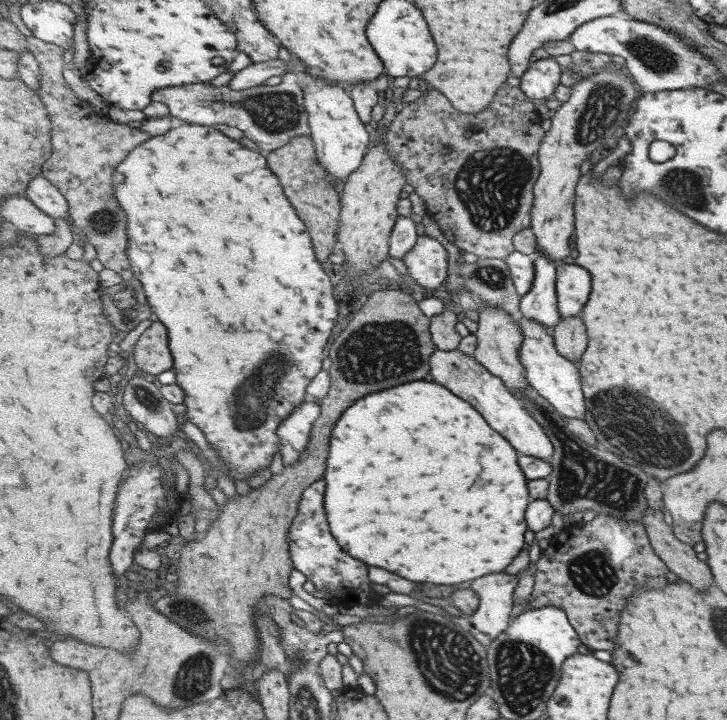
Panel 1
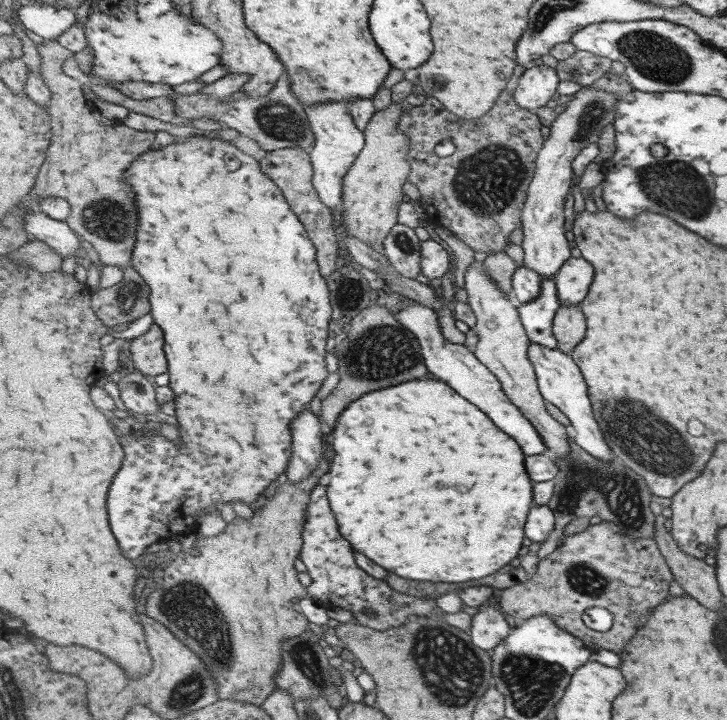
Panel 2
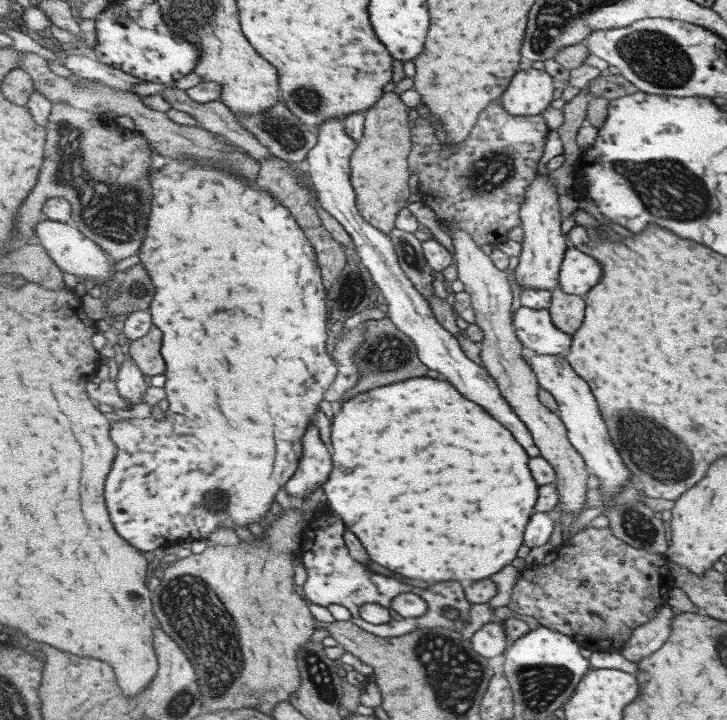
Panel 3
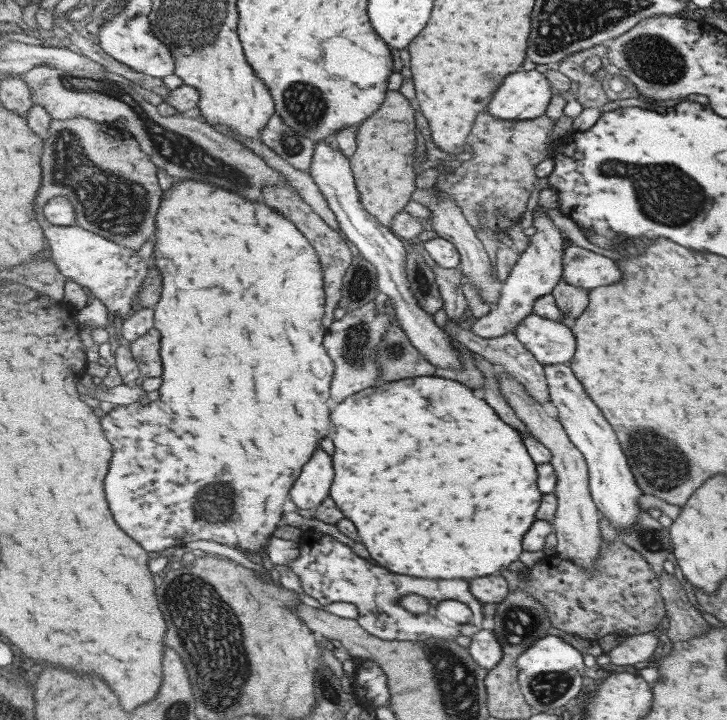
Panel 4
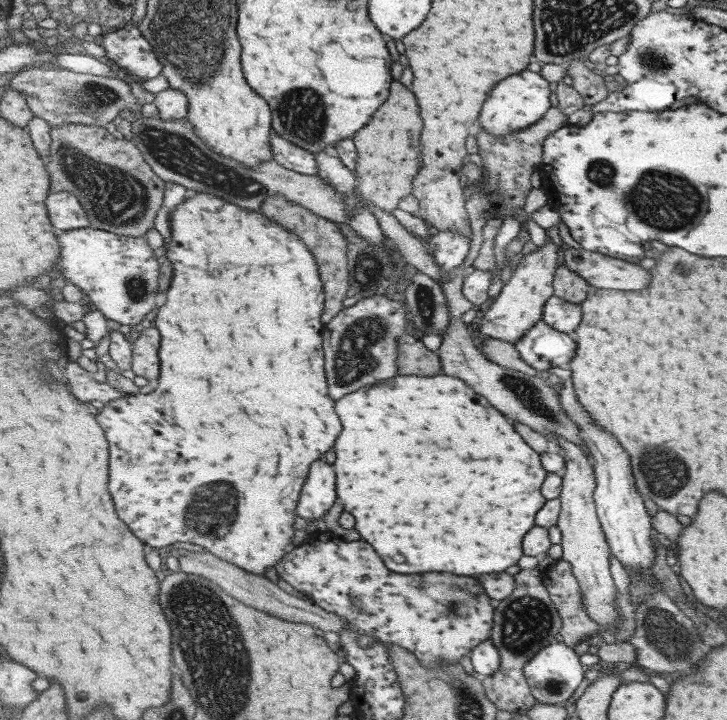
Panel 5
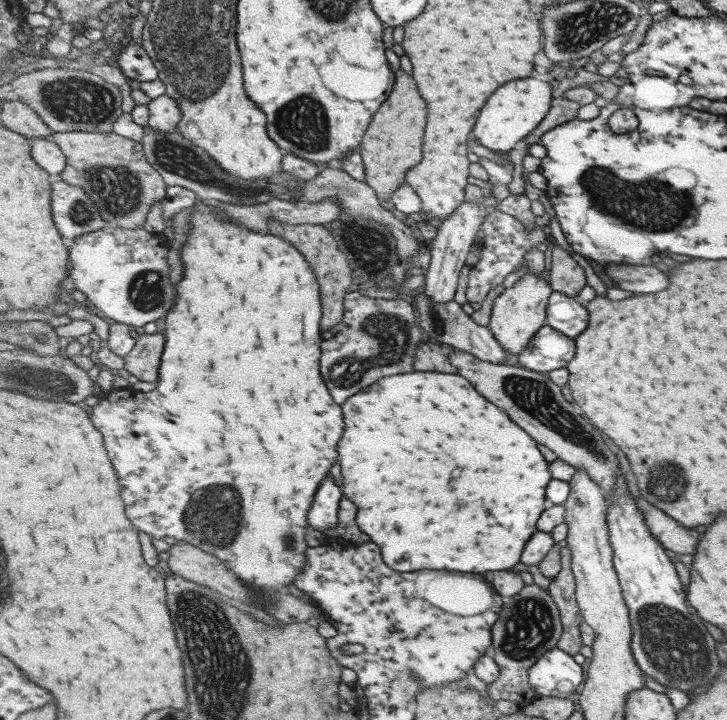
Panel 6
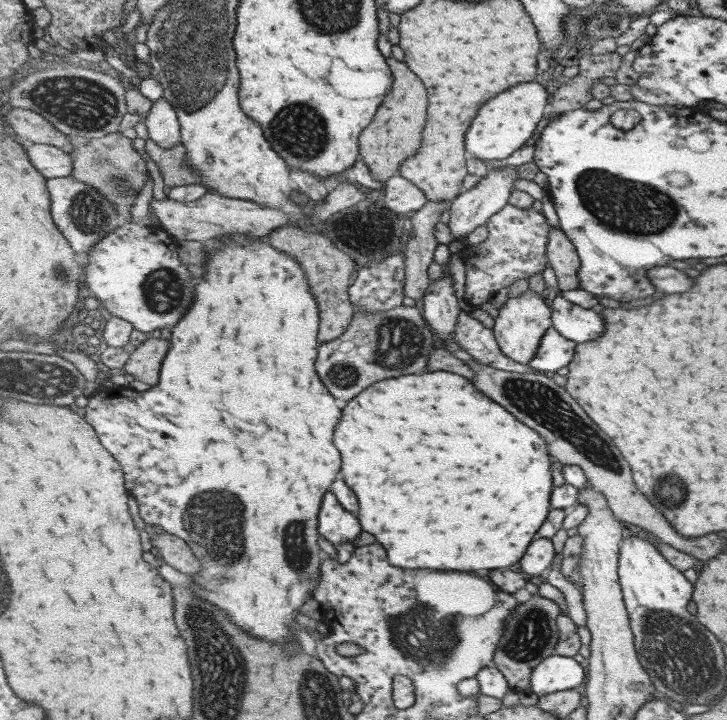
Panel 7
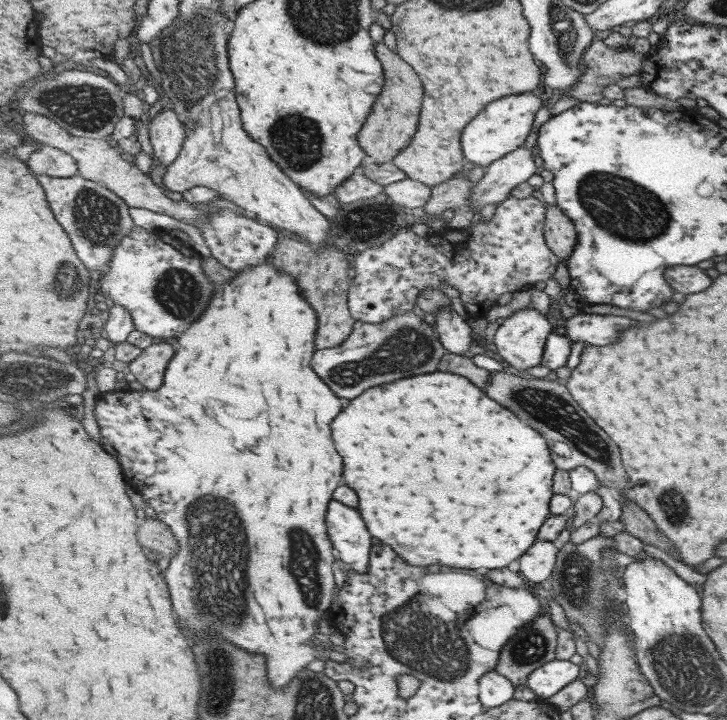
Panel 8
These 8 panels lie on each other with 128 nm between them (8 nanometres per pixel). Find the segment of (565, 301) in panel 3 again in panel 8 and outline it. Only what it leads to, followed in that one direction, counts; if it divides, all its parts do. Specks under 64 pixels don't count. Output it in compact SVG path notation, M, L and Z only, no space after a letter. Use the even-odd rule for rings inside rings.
M556 202L547 208L545 236L549 247L557 253L559 262L567 265L576 249L579 233L573 219Z

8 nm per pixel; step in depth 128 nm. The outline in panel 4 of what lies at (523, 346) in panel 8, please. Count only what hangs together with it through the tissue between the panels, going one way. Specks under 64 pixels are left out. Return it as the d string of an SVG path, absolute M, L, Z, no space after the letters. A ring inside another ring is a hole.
M536 208L533 213L529 246L521 253L509 278L504 282L501 299L489 314L475 321L471 332L482 338L500 338L507 334L516 334L522 322L535 314L536 303L542 297L551 294L563 279L563 252L565 251L563 232L559 232L559 227L555 226L547 208Z

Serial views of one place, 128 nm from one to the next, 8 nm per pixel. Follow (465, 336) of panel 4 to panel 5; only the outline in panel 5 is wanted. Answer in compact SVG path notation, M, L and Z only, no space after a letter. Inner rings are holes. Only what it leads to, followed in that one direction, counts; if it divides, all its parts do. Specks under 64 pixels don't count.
M489 338L481 342L480 350L491 362L495 362L500 366L505 366L512 370L519 370L532 376L540 376L541 374L541 372L527 365L522 360L521 352L518 352L515 344Z

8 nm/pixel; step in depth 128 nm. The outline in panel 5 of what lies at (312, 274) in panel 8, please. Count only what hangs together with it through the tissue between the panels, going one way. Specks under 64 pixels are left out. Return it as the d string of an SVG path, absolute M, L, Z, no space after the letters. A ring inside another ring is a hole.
M283 194L268 197L263 202L261 211L265 216L269 216L273 222L279 222L281 226L285 226L285 228L297 234L315 255L320 267L321 278L325 282L325 292L327 294L325 324L329 324L333 321L333 318L336 318L344 310L343 304L345 304L345 299L348 298L350 272L348 239L345 238L338 223L315 214L305 206L287 199L287 196Z

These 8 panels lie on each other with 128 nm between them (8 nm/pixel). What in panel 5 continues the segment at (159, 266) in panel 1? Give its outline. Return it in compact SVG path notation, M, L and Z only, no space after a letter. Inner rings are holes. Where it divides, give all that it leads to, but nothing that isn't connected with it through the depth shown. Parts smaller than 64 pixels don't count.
M191 192L189 198L171 214L171 229L173 240L169 246L164 246L173 260L175 278L173 288L167 291L169 298L159 308L155 320L155 327L162 335L158 386L152 393L127 395L105 404L95 418L109 442L109 492L115 498L115 508L119 510L121 518L145 544L155 548L175 542L198 544L248 572L273 577L275 566L295 548L293 538L297 504L311 474L311 464L335 448L335 442L343 430L341 418L335 412L335 400L329 396L328 376L325 376L326 354L324 336L321 336L321 316L326 308L326 292L321 282L320 267L309 246L297 234L279 222L273 222L262 211L231 204L215 194Z

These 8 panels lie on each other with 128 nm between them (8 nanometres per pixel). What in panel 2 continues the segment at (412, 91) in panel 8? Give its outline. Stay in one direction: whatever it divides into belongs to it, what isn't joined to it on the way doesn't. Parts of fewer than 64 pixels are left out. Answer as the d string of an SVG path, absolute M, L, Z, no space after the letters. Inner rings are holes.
M393 103L385 110L376 111L364 129L365 148L344 178L343 224L353 237L379 251L383 251L385 239L399 222L399 206L405 202L403 186L412 173L412 163L408 158L411 150L409 135L399 129L403 114L400 103Z

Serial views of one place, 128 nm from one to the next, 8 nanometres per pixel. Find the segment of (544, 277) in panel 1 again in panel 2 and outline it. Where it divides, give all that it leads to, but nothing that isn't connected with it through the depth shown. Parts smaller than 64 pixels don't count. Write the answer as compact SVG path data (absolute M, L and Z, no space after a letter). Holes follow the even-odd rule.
M554 280L543 281L541 297L534 302L519 305L520 318L532 344L558 348L554 334L554 319L560 308L560 297Z

